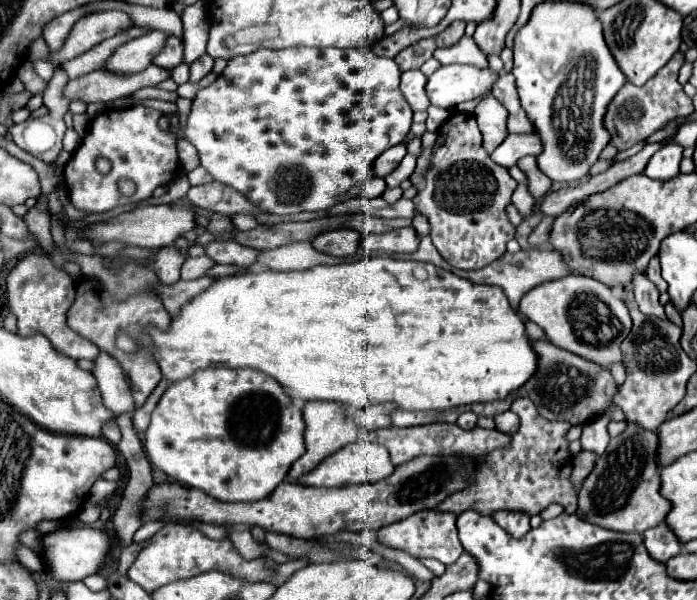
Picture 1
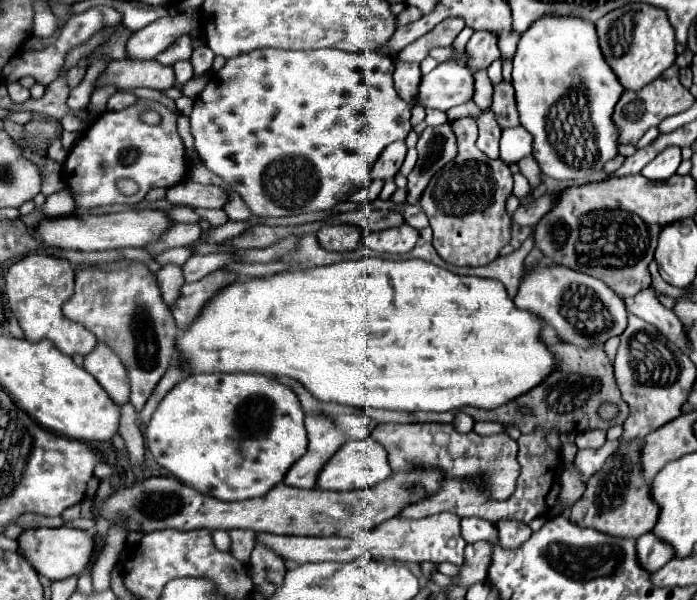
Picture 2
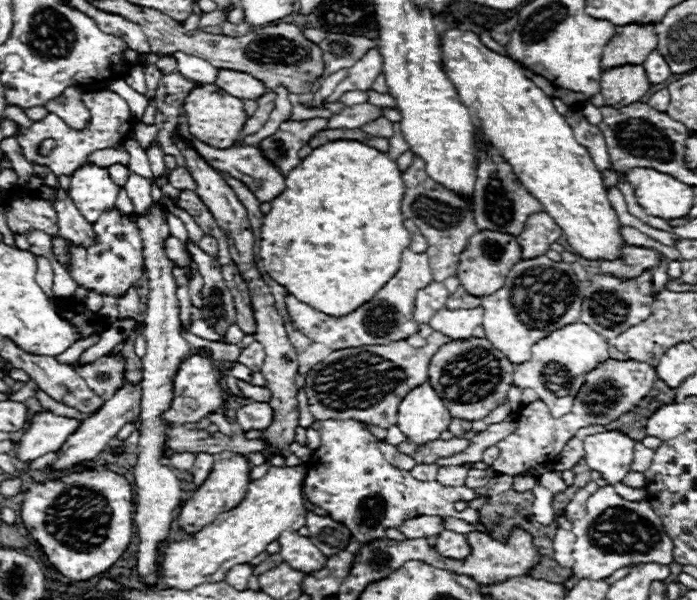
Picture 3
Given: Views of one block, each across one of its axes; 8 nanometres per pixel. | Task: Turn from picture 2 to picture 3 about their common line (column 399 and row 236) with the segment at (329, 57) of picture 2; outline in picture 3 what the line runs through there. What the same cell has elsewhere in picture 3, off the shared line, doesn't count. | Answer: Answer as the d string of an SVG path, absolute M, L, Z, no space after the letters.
M118 208L102 212L102 216L92 224L96 240L84 248L70 244L68 248L68 274L84 290L94 290L98 294L110 294L116 298L126 296L128 288L140 288L144 276L144 246L138 226L124 216Z

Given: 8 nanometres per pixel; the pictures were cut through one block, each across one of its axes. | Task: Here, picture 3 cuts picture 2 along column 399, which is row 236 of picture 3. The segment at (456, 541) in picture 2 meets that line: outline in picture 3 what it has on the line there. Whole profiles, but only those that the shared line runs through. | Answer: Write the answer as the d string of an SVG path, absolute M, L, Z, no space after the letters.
M530 214L526 220L526 226L522 234L518 234L518 244L522 246L522 258L536 258L550 250L550 244L554 244L562 236L562 230L556 226L556 222L546 214Z

